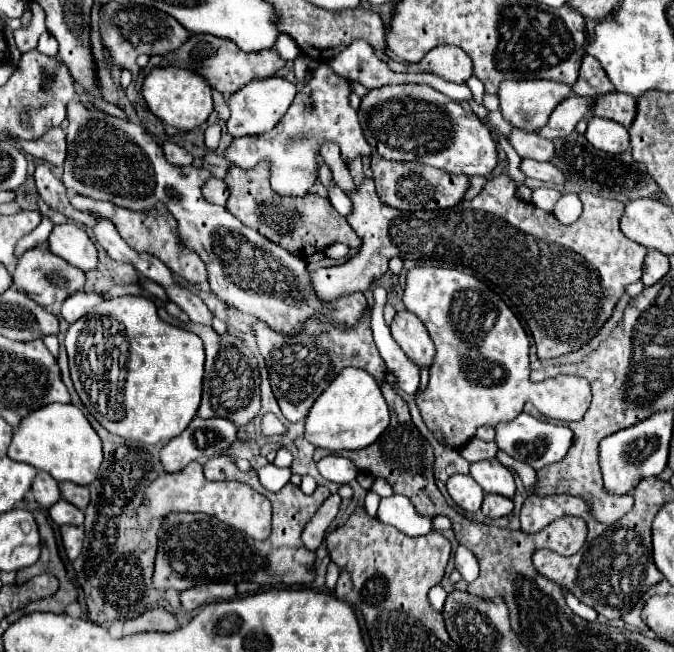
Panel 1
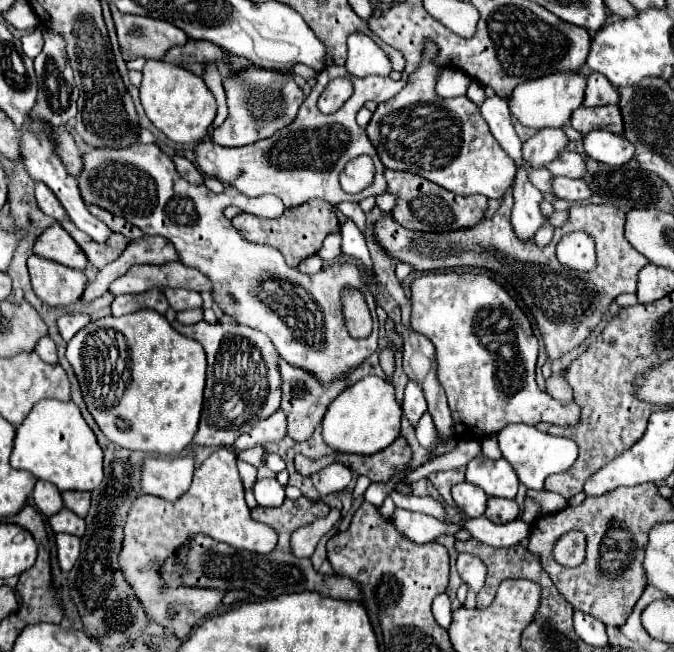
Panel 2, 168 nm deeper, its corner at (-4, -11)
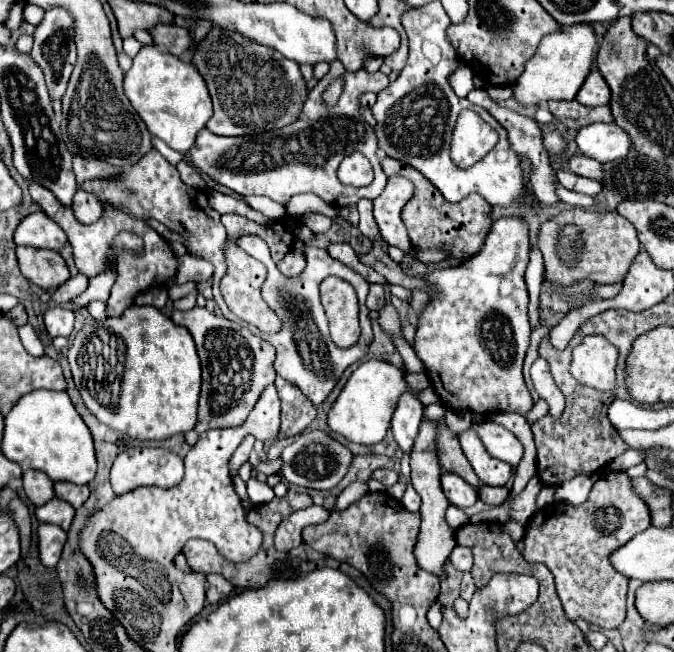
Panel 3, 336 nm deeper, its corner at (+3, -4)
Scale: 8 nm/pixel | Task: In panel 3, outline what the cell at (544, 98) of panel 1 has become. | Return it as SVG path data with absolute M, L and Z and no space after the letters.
M570 25L562 27L560 33L548 35L540 41L538 51L526 61L524 73L512 85L514 99L524 105L540 105L542 101L570 101L576 97L586 75L590 73L592 59L596 55L596 35L592 25Z

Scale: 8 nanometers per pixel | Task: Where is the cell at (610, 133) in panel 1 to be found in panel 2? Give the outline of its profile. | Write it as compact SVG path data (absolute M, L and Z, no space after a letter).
M593 130L583 138L583 142L587 156L609 166L623 166L633 158L633 146L627 138L607 130Z

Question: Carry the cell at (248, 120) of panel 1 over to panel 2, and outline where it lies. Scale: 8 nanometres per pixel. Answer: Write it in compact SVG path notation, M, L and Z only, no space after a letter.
M247 68L239 74L233 74L223 80L223 88L227 96L229 116L211 134L213 142L219 146L247 146L255 140L273 136L277 130L295 120L297 110L305 100L303 90L295 84L289 72L277 72L265 68Z

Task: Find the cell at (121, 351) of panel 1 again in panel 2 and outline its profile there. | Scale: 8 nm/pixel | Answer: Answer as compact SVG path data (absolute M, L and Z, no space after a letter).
M139 310L119 318L105 316L89 322L67 342L67 360L79 378L91 416L111 442L129 450L161 454L179 454L191 444L203 406L207 360L203 346L171 328L165 316L155 310Z

